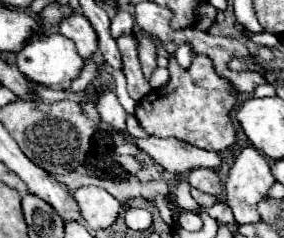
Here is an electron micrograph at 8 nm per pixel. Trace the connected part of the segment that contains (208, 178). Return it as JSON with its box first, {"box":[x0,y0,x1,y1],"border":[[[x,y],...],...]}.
{"box":[187,168,223,194],"border":[[[197,168],[197,170],[191,170],[189,176],[187,176],[191,188],[197,188],[205,194],[221,194],[223,190],[223,184],[221,184],[221,178],[215,170],[203,170],[203,168]]]}

